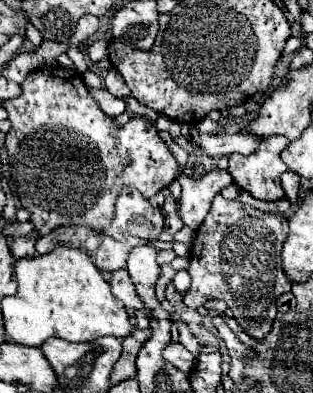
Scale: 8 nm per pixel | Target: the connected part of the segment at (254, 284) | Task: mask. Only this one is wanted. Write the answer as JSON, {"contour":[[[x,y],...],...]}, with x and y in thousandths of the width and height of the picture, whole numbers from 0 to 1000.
{"contour":[[[687,496],[668,542],[655,547],[655,562],[629,583],[629,598],[610,623],[604,649],[604,700],[610,700],[610,735],[585,756],[591,776],[610,786],[629,786],[655,776],[674,761],[712,761],[732,786],[744,791],[744,812],[776,832],[789,852],[834,868],[859,852],[872,812],[885,802],[885,776],[872,776],[904,746],[930,740],[930,720],[898,679],[898,628],[917,603],[917,557],[904,547],[859,547],[827,532],[808,532],[796,522],[776,522],[764,511],[712,506],[706,496]]]}

